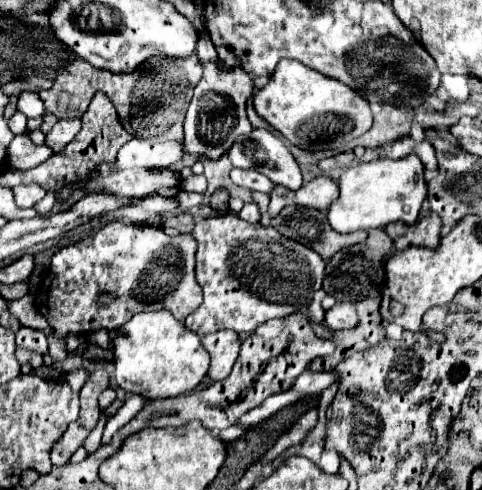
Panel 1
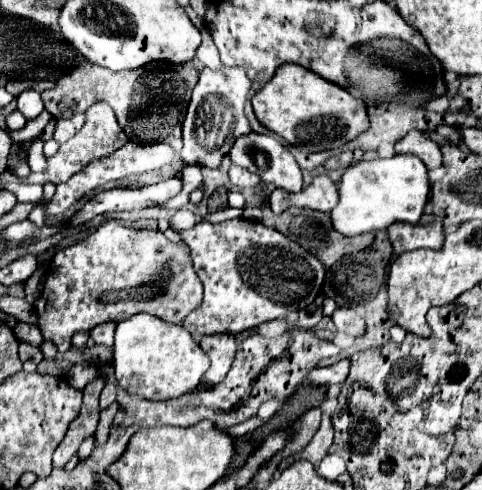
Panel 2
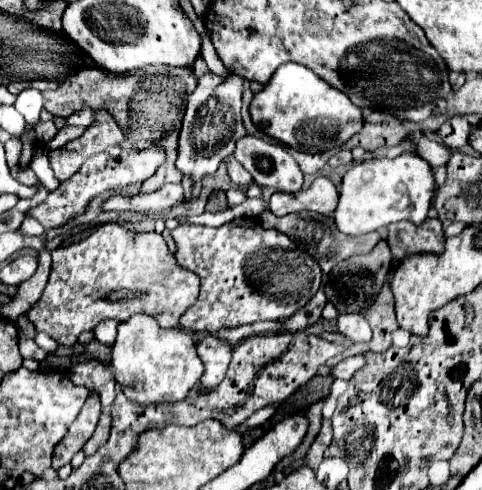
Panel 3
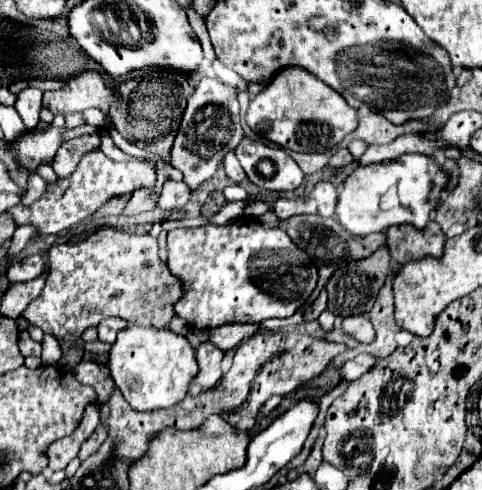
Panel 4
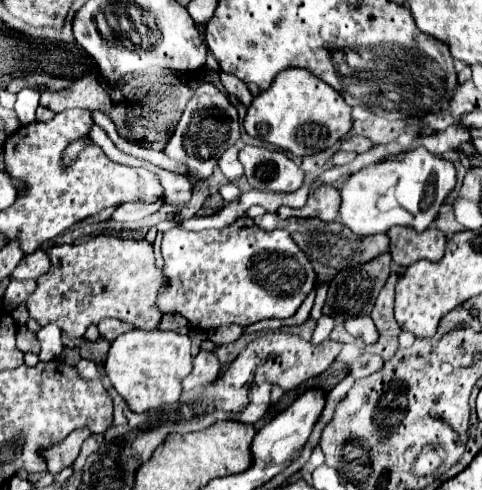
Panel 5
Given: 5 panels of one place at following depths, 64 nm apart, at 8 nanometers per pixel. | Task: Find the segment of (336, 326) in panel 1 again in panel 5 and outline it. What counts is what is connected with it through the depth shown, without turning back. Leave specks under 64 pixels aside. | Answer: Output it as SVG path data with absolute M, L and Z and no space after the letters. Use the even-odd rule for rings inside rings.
M370 316L346 320L344 326L346 326L346 330L348 330L352 336L362 338L366 344L372 344L372 342L378 340L378 332L376 332L376 326L374 326L374 322L372 322Z

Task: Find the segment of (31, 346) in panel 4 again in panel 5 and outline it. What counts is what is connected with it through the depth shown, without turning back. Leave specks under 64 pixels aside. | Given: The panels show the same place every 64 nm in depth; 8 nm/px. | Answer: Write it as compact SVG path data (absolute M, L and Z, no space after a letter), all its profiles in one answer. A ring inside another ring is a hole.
M19 325L16 336L17 348L20 348L24 354L26 352L34 352L38 354L40 352L40 344L36 340L36 334L32 334L26 325Z

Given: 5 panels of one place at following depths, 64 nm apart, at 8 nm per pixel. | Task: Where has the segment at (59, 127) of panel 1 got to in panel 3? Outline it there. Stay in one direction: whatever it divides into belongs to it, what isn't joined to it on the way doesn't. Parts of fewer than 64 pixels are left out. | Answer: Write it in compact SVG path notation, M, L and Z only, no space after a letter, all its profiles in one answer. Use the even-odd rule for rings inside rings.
M80 110L78 114L72 114L70 118L66 118L64 128L68 128L68 126L84 126L84 128L88 128L92 124L92 116L94 116L92 110Z

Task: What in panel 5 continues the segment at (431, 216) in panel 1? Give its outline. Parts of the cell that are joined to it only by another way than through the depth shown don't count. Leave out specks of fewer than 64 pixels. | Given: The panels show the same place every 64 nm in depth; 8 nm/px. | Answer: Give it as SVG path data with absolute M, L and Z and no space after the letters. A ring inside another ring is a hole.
M396 226L388 230L390 254L398 266L410 266L422 258L438 262L444 256L446 236L438 228L416 232L414 228Z

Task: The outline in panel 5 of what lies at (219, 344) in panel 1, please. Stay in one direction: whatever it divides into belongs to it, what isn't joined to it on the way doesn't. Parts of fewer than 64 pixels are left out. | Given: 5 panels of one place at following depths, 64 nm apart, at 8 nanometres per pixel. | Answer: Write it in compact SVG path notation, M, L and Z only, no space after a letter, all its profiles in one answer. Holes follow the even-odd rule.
M200 350L198 356L194 358L194 370L182 382L184 390L192 390L196 386L212 384L220 376L220 370L222 370L222 364L220 364L216 352L214 350Z

